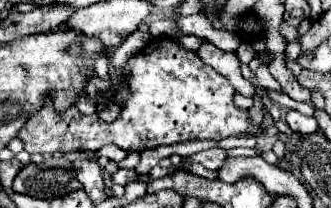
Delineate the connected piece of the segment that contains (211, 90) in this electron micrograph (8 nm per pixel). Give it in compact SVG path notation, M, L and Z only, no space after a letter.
M171 36L153 38L137 56L133 56L127 62L127 66L129 66L131 96L123 104L123 110L115 122L105 124L99 120L97 114L85 116L77 108L69 108L67 112L57 114L53 110L51 102L47 100L45 106L37 114L33 114L33 118L29 118L17 134L23 140L25 150L29 154L55 154L55 152L65 154L65 152L71 152L77 148L97 150L105 144L115 144L127 152L131 152L131 150L141 152L147 148L157 148L163 144L167 146L167 144L177 144L177 142L187 142L187 140L223 140L229 136L245 136L245 134L259 136L259 134L263 134L261 124L255 124L247 110L241 110L235 106L235 102L233 102L235 90L229 84L229 80L215 70L203 70L205 64L199 58L199 54L195 50L187 50L179 40L175 40Z

